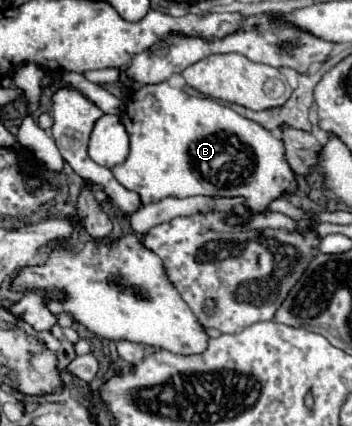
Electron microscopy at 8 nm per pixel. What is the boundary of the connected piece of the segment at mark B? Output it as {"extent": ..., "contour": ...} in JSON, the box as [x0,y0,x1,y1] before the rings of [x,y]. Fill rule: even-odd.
{"extent":[112,82,298,224],"contour":[[[168,82],[148,84],[128,98],[120,120],[130,136],[132,150],[122,164],[112,168],[112,174],[124,188],[136,192],[142,204],[188,196],[244,196],[244,212],[230,212],[228,224],[248,224],[248,212],[264,214],[272,200],[280,200],[298,190],[296,176],[284,156],[284,142],[258,122],[240,116],[212,98],[190,96],[182,88],[172,88]]]}

